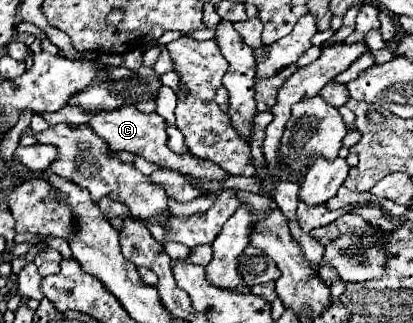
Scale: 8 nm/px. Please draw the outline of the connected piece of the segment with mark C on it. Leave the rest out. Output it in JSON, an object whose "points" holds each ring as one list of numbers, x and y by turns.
{"points":[[66,105,64,109,58,109,58,111,52,111,52,113,38,113,38,115,44,117,44,121,50,123,50,125,58,125,58,123,66,123,68,127,88,125,88,127,92,127,92,131,98,137,102,137,110,145,110,149,130,151,134,155,142,155,148,161,152,161,156,165,164,165,168,169,180,169,182,173,190,173,194,177,204,177,204,179,224,179,224,177,228,177,228,173,212,161,198,159,190,153,182,153,182,155,172,153,166,147,166,139,168,139,166,121,158,113,142,113,142,111,134,109,132,105,122,105,114,111,90,111,90,109,82,109,82,107,76,107,76,105]]}

